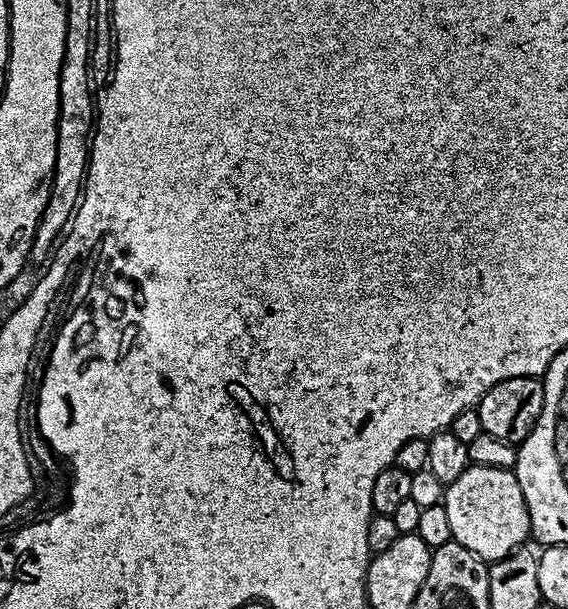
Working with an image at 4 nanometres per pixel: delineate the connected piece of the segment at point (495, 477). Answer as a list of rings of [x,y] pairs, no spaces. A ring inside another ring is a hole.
[[[471,465],[452,484],[445,486],[444,504],[448,511],[448,523],[452,527],[452,538],[458,541],[468,551],[481,557],[487,563],[504,559],[509,553],[521,550],[522,545],[531,536],[530,516],[524,503],[524,491],[520,491],[520,483],[513,469],[500,467],[484,467]]]

